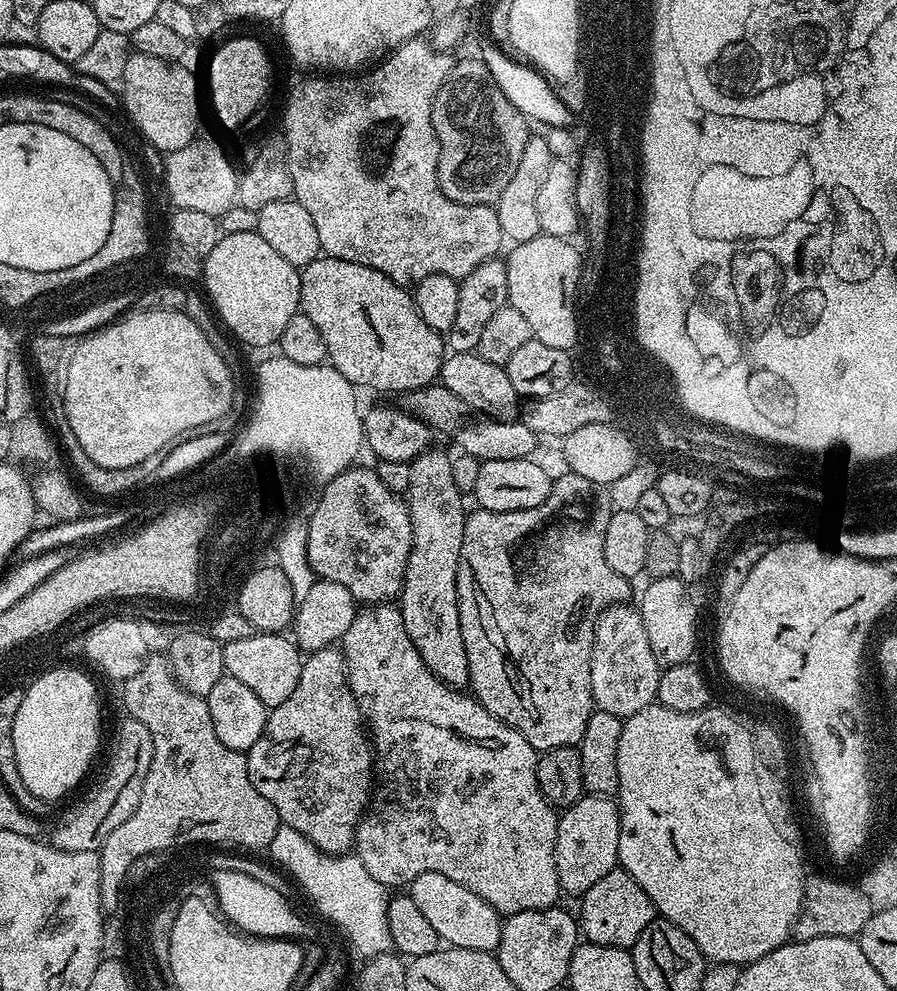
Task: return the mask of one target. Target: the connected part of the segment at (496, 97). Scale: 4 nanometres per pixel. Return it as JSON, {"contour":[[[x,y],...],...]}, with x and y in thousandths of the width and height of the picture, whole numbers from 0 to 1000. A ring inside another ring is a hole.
{"contour":[[[509,64],[484,99],[482,126],[491,144],[488,184],[497,200],[508,206],[517,206],[517,192],[526,192],[526,196],[533,194],[533,202],[528,202],[528,208],[552,208],[560,200],[561,193],[573,179],[577,163],[582,160],[582,151],[591,136],[589,118],[577,111],[577,107],[573,107],[573,103],[569,103],[569,99],[564,99],[564,95],[560,95],[555,83],[551,83],[540,65]]]}

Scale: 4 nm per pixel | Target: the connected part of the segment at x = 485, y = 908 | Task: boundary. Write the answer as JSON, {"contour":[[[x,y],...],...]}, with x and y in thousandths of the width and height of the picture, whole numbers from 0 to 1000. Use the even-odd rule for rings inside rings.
{"contour":[[[476,880],[459,888],[457,903],[462,914],[470,918],[470,923],[479,929],[479,934],[484,934],[496,954],[552,962],[557,953],[560,924],[551,918],[551,914],[533,906],[533,902],[524,902],[520,894],[511,894],[511,890],[497,886],[497,882]]]}

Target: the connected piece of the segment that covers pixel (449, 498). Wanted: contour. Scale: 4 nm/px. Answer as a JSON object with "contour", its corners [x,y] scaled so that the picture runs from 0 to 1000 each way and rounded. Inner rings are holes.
{"contour":[[[482,450],[456,467],[453,508],[459,523],[459,554],[444,613],[453,640],[457,640],[457,648],[462,648],[462,656],[466,656],[470,668],[501,694],[509,696],[523,693],[520,648],[515,648],[508,594],[520,524],[517,505],[511,490],[506,490],[501,457]]]}

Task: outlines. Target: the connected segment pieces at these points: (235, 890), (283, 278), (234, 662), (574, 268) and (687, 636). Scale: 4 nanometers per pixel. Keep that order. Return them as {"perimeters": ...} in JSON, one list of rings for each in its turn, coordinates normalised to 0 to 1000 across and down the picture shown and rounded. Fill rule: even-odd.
{"perimeters":[[[[237,877],[235,883],[232,892],[242,904],[243,913],[251,927],[266,939],[293,948],[334,947],[334,943],[340,943],[341,928],[328,918],[315,899],[259,877]]],[[[287,233],[246,237],[225,265],[226,294],[244,326],[269,348],[282,347],[285,351],[307,348],[314,333],[319,333],[319,325],[334,315],[332,270],[314,260]]],[[[287,637],[279,644],[269,644],[265,648],[250,651],[250,677],[253,681],[265,684],[278,696],[283,696],[288,704],[300,716],[305,716],[332,692],[337,658],[320,641],[305,638]]],[[[605,236],[575,246],[572,254],[564,258],[566,271],[566,307],[570,314],[590,331],[592,338],[609,349],[622,349],[630,353],[641,352],[642,342],[649,331],[639,331],[638,303],[642,291],[649,284],[647,254],[637,241]],[[648,268],[648,276],[647,276]]],[[[754,581],[732,585],[724,584],[720,589],[722,590],[719,591],[718,598],[713,601],[711,613],[716,628],[720,632],[720,644],[725,644],[725,652],[732,666],[740,672],[768,669],[775,663],[771,661],[776,658],[776,609],[767,602],[768,594]]]]}

